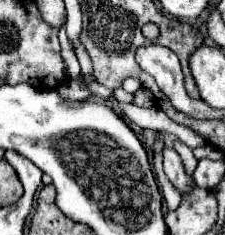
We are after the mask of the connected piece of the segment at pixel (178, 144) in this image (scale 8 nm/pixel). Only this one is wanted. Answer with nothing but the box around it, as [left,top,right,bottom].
[174,140,198,176]

